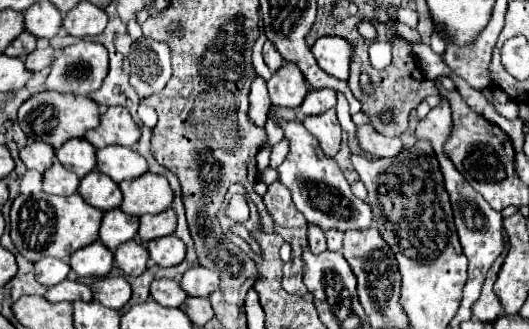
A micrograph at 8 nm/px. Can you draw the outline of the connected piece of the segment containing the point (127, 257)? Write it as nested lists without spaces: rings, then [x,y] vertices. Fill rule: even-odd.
[[[128,240],[126,244],[118,246],[114,252],[116,266],[128,276],[140,276],[148,264],[148,252],[136,240]]]

